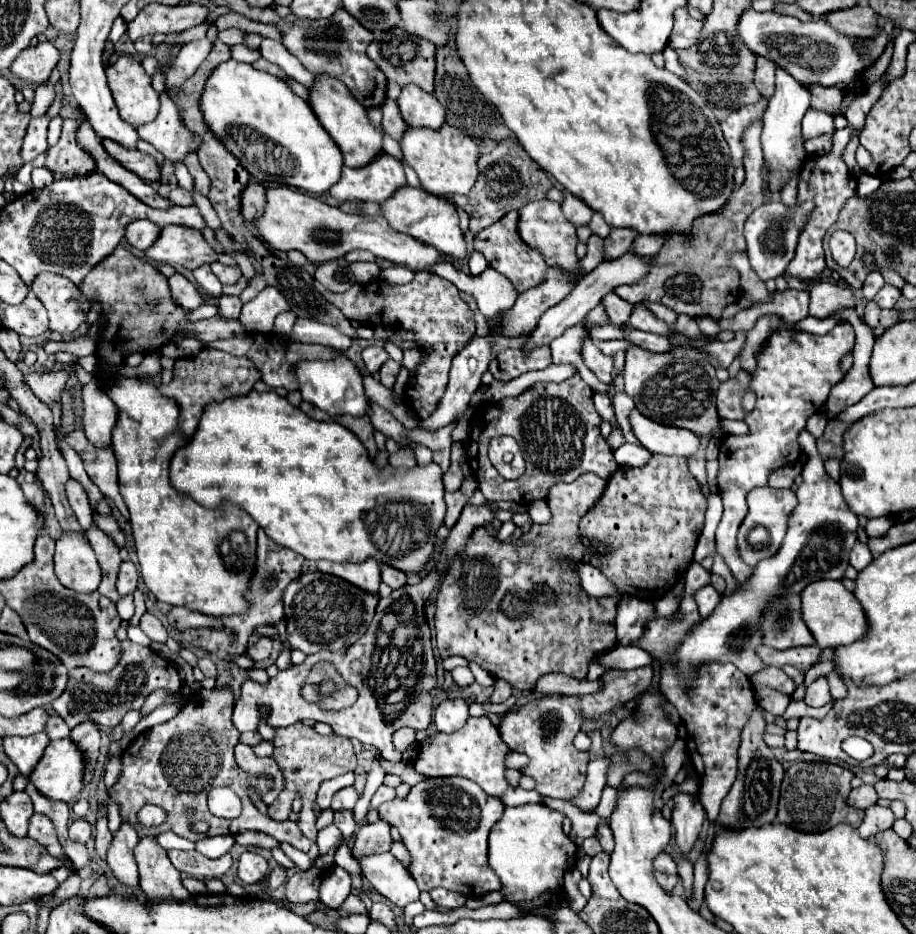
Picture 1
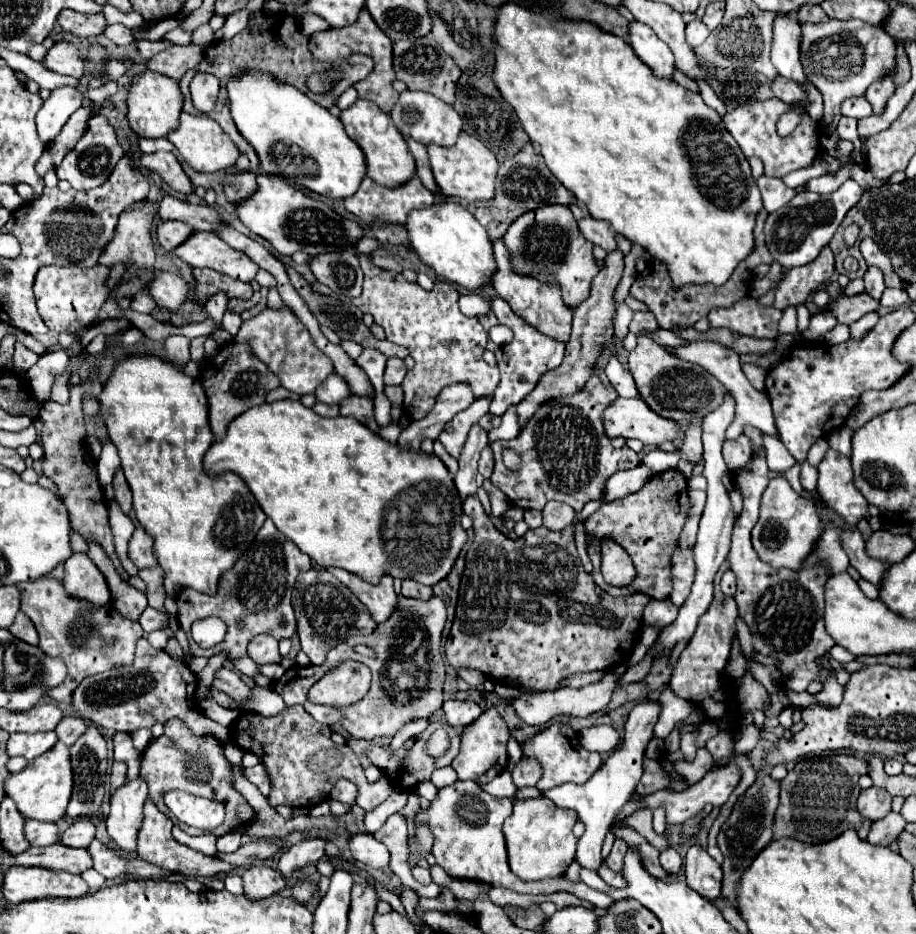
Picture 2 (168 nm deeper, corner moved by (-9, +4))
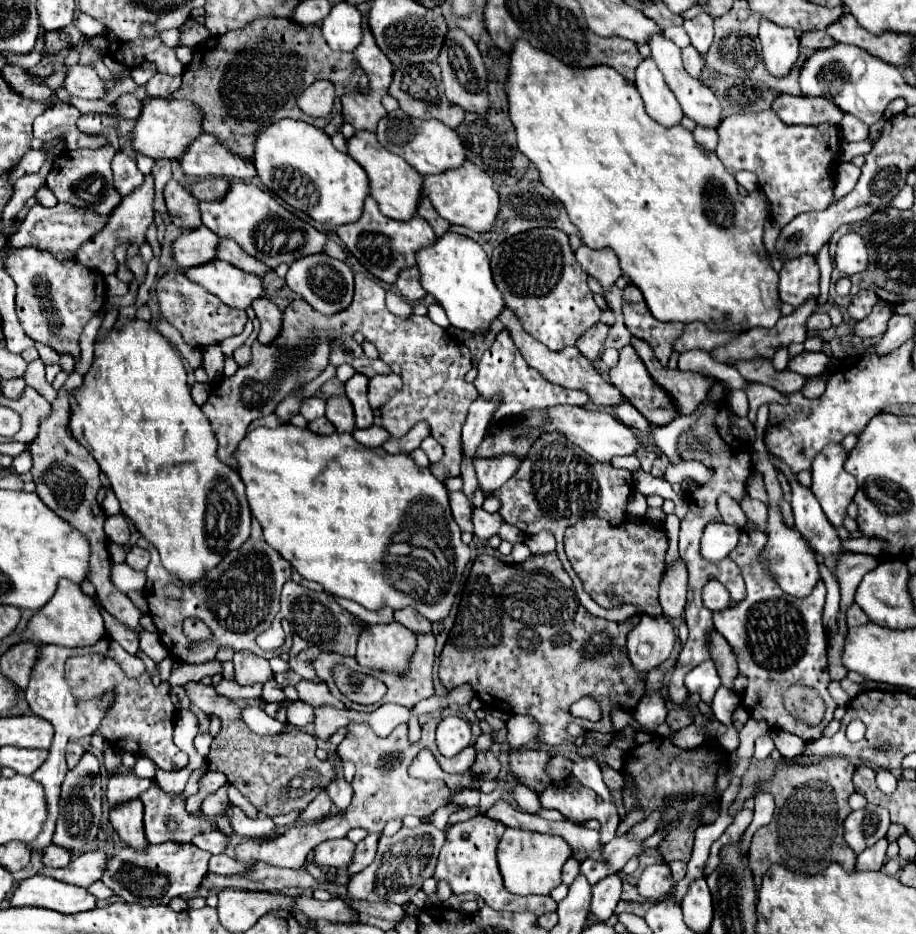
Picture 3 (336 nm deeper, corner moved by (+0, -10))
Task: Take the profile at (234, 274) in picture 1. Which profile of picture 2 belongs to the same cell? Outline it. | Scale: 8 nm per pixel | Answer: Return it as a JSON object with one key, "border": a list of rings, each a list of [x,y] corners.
{"border":[[[193,269],[193,277],[197,279],[197,299],[201,303],[207,301],[207,297],[211,297],[217,291],[223,291],[229,297],[243,297],[243,299],[249,299],[253,295],[253,289],[249,283],[237,281],[213,269]]]}

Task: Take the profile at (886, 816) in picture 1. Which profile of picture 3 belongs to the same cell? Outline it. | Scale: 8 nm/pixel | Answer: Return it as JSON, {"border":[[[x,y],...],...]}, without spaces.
{"border":[[[880,839],[880,843],[868,847],[868,851],[862,851],[856,859],[856,871],[882,871],[886,863],[886,847],[888,839]]]}

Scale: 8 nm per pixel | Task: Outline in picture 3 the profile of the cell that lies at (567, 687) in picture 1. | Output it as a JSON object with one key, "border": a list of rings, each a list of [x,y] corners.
{"border":[[[642,615],[642,621],[638,623],[638,627],[632,629],[628,635],[628,659],[632,661],[636,671],[650,671],[668,659],[676,638],[673,626],[670,625],[670,621],[664,619],[664,615],[660,615],[660,619],[652,615]]]}

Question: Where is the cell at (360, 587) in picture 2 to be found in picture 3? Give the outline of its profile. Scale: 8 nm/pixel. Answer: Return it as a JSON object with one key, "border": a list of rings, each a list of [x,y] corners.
{"border":[[[400,623],[368,625],[358,641],[356,663],[368,669],[406,675],[416,651],[416,635]]]}

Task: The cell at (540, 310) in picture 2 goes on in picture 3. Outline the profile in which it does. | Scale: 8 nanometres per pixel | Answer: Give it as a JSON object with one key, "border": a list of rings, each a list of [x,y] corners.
{"border":[[[504,311],[504,315],[500,315],[500,321],[508,327],[508,333],[510,337],[514,339],[516,347],[520,349],[522,357],[526,359],[526,363],[536,369],[544,379],[548,379],[550,383],[554,385],[560,385],[560,387],[566,387],[566,389],[578,389],[578,391],[584,391],[588,393],[590,401],[598,407],[614,407],[614,405],[620,405],[624,401],[624,397],[620,395],[620,391],[616,391],[610,383],[606,383],[602,379],[602,375],[596,371],[596,367],[592,363],[588,363],[588,359],[574,347],[566,347],[564,351],[560,351],[560,355],[556,355],[554,351],[548,351],[540,341],[528,337],[526,331],[522,331],[520,327],[520,321],[512,315],[512,311]]]}

